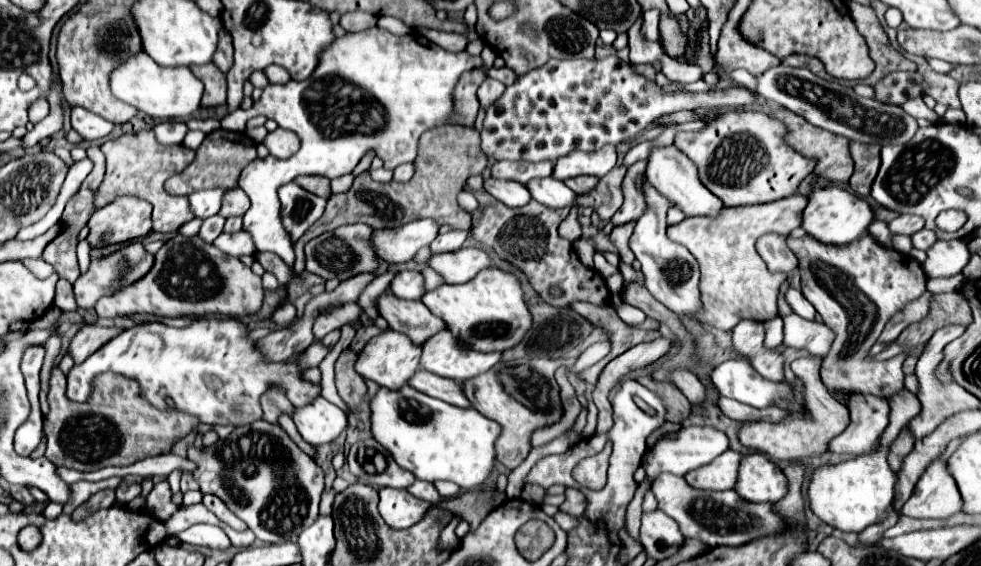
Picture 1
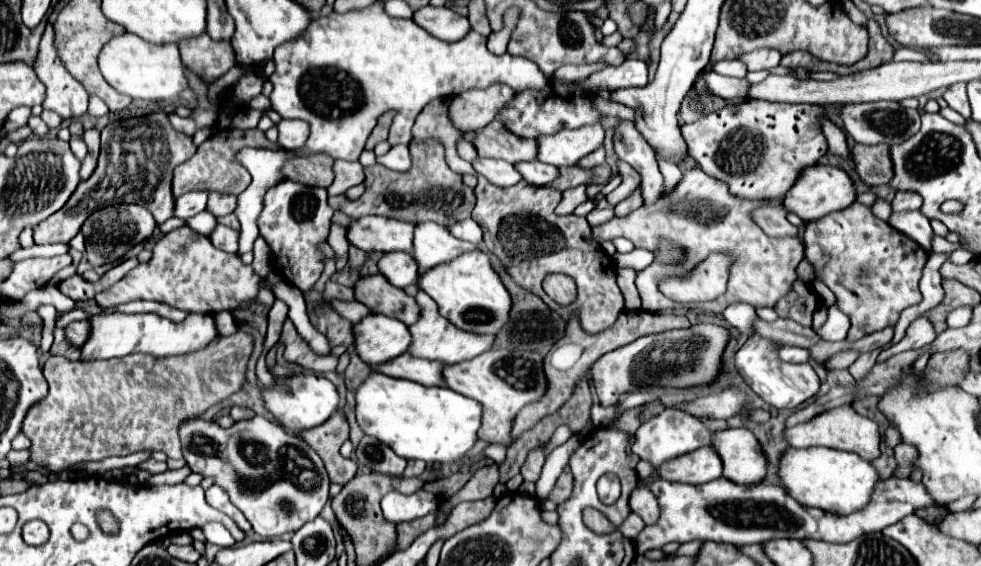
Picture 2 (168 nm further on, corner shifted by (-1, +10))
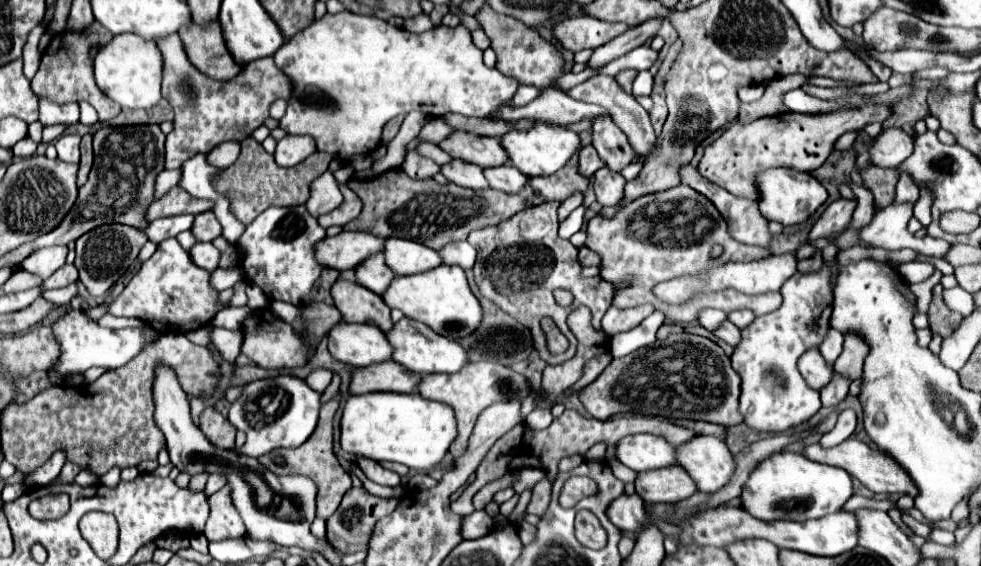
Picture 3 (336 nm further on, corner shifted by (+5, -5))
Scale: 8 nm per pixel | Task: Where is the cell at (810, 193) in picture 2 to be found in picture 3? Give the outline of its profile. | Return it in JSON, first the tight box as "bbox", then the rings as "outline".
{"bbox":[757,168,829,226],"outline":[[[769,168],[761,172],[761,176],[757,176],[757,186],[761,186],[761,214],[767,220],[775,220],[783,226],[803,224],[829,198],[827,188],[819,180],[815,180],[807,172],[797,172],[791,168]]]}

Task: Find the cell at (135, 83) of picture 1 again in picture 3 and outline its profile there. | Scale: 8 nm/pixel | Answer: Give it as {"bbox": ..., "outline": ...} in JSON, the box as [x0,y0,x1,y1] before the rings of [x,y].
{"bbox":[95,36,163,110],"outline":[[[115,36],[95,56],[95,82],[99,90],[123,108],[149,110],[163,98],[163,56],[155,44],[145,44],[139,36]]]}

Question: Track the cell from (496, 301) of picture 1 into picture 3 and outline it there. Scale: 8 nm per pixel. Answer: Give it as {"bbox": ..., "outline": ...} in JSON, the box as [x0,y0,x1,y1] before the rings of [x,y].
{"bbox":[383,264,483,340],"outline":[[[443,264],[433,272],[423,272],[417,276],[397,276],[389,286],[389,292],[385,292],[383,300],[389,304],[389,308],[403,310],[407,318],[421,320],[429,324],[437,334],[451,340],[467,338],[481,326],[483,320],[481,302],[471,292],[467,276],[459,266]]]}

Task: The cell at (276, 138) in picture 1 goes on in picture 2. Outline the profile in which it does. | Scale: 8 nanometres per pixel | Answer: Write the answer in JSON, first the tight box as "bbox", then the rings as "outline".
{"bbox":[277,119,309,151],"outline":[[[283,119],[277,127],[279,127],[279,145],[287,151],[301,149],[309,137],[309,125],[301,119]]]}

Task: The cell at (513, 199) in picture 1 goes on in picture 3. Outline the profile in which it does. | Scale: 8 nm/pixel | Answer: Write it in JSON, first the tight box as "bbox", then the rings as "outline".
{"bbox":[441,160,489,190],"outline":[[[453,160],[451,164],[441,166],[441,174],[463,188],[471,188],[471,190],[487,190],[489,182],[483,176],[483,168],[477,168],[473,164],[465,164],[463,160]]]}

